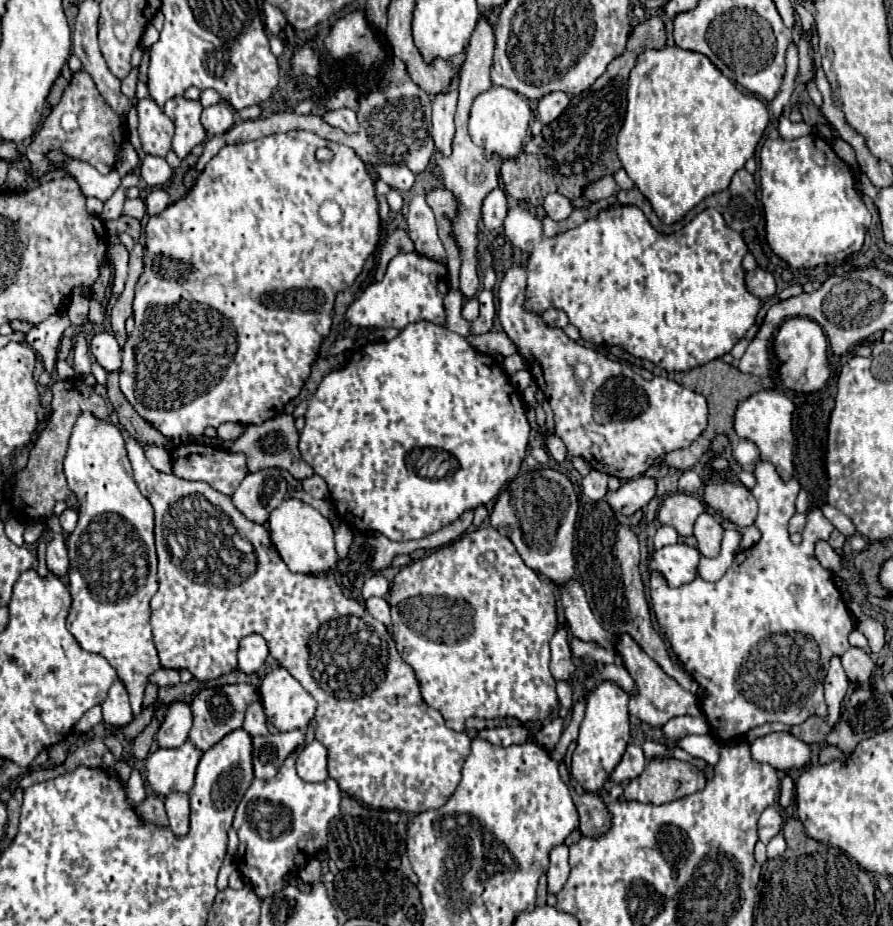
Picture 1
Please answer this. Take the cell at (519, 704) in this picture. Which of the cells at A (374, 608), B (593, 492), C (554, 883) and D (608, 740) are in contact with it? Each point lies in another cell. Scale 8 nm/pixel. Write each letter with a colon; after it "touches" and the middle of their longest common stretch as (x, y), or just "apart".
A: touches (390, 612)
B: apart
C: apart
D: apart

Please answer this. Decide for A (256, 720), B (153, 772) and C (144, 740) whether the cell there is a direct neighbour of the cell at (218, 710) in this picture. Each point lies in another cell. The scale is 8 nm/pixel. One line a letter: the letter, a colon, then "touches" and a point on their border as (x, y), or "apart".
A: touches (245, 710)
B: touches (195, 745)
C: apart

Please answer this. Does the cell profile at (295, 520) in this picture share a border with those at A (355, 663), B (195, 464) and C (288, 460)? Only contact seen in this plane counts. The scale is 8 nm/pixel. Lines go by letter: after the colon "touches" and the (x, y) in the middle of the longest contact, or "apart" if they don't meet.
A: touches (297, 572)
B: apart
C: apart

